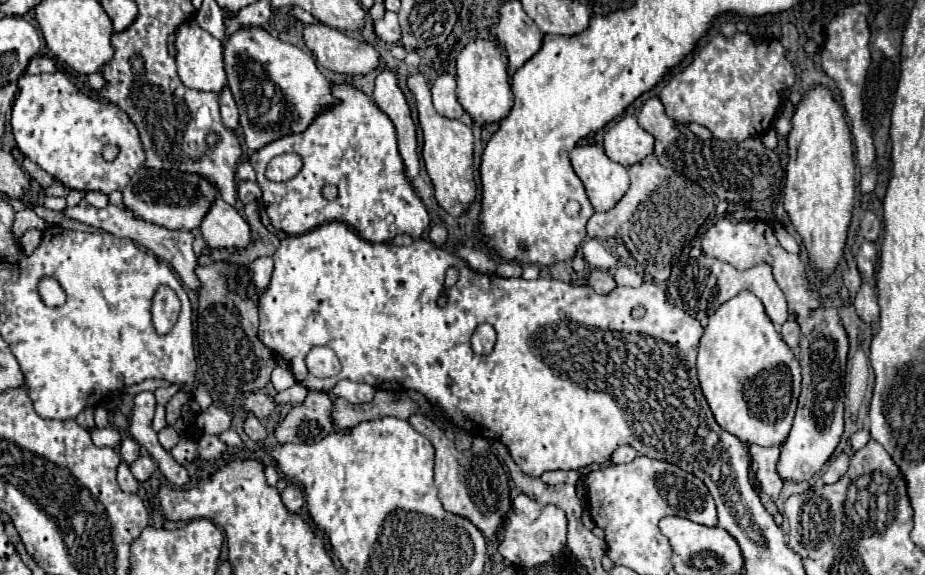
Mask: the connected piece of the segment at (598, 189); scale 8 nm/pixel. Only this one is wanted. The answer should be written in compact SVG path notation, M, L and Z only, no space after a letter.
M598 145L574 147L570 151L570 161L586 187L594 211L612 209L630 187L628 169L610 161Z

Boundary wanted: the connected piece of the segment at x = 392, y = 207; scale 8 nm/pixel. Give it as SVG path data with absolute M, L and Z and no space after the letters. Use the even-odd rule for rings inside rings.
M334 83L332 95L338 103L324 109L304 133L280 137L250 157L272 225L286 235L302 235L324 223L340 221L372 243L390 243L400 233L418 239L430 227L430 215L404 173L394 123L378 109L372 97L352 83ZM282 153L300 155L302 169L284 183L272 183L264 177L264 171L268 161ZM324 185L338 187L334 201L322 195Z

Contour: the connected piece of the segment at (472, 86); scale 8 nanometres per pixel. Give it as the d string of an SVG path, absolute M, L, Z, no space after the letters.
M478 39L462 49L456 61L456 71L458 71L458 87L456 95L464 111L480 125L484 123L496 123L508 117L512 109L512 91L510 91L510 81L506 73L506 65L502 61L502 53L494 41L484 41Z

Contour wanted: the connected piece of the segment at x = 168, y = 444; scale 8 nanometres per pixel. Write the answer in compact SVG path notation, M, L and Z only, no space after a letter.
M164 427L162 431L158 431L158 443L168 451L168 449L172 449L176 443L178 443L178 439L180 439L180 435L174 431L174 429L170 429L170 427Z

